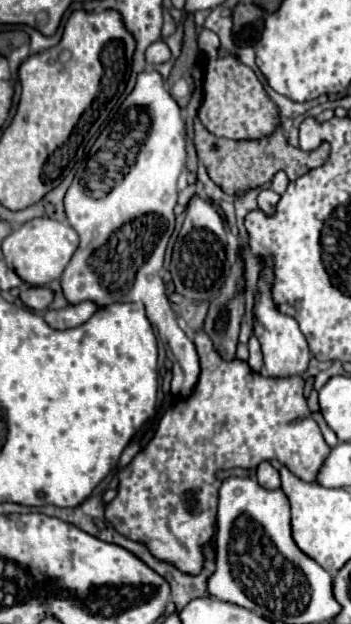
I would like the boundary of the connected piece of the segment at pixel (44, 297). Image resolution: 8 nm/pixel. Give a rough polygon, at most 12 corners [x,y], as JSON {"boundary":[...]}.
{"boundary":[[25,288],[19,300],[35,312],[47,310],[53,292]]}

